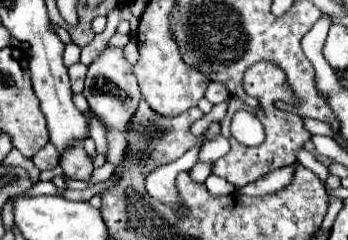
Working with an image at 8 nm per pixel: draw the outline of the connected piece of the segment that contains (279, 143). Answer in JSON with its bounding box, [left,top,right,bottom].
[212,97,310,189]

